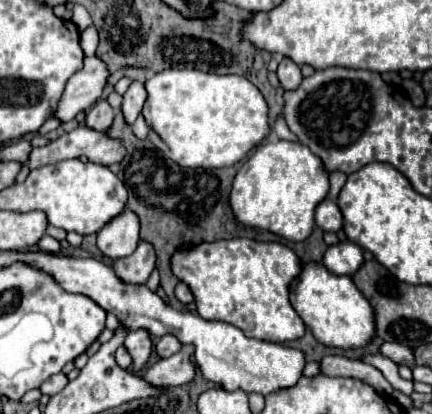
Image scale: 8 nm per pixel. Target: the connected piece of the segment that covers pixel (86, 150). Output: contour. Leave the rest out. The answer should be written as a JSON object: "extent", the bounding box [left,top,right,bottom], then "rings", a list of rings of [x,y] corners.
{"extent":[27,127,125,169],"rings":[[[77,127],[43,147],[35,147],[29,155],[27,165],[29,169],[37,169],[73,157],[87,157],[99,165],[113,165],[125,157],[125,147],[119,139],[103,135],[101,131]]]}

